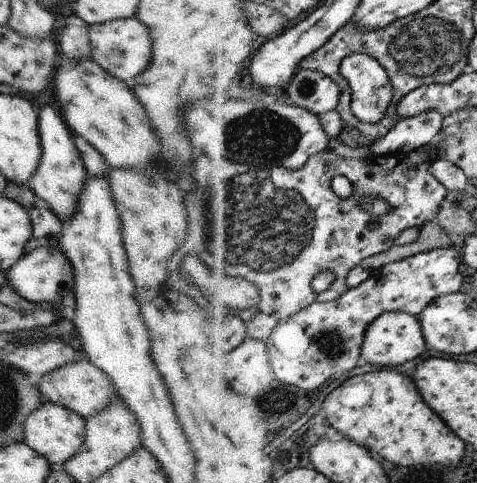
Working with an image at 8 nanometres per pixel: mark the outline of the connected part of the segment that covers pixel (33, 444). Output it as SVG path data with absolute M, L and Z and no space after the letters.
M46 402L28 416L24 442L39 455L45 456L52 467L62 466L84 444L85 424L86 419L77 412L60 404Z

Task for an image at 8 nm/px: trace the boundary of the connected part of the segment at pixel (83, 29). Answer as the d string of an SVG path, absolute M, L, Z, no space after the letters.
M72 13L65 18L65 26L60 30L58 50L60 56L68 59L92 59L89 41L89 24Z

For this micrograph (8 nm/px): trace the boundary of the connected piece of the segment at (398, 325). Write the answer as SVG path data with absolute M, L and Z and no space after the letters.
M392 311L379 316L370 326L363 344L363 362L390 369L420 358L430 348L425 337L421 316L404 311Z

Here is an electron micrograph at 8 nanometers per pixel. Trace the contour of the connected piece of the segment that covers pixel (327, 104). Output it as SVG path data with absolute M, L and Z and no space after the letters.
M300 69L288 86L285 98L317 115L324 114L337 110L342 98L342 87L325 72Z

